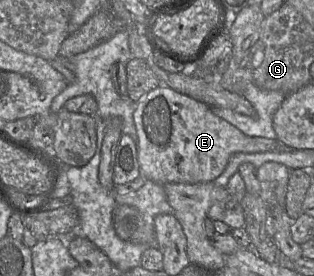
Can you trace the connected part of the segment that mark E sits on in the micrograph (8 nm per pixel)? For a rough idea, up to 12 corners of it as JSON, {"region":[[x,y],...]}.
{"region":[[167,86],[135,104],[141,176],[218,178],[238,152],[271,152]]}

